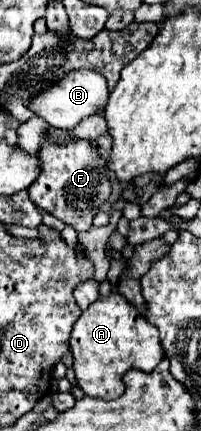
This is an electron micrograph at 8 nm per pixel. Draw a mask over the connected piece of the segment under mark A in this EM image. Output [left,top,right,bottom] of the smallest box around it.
[69,293,163,399]

